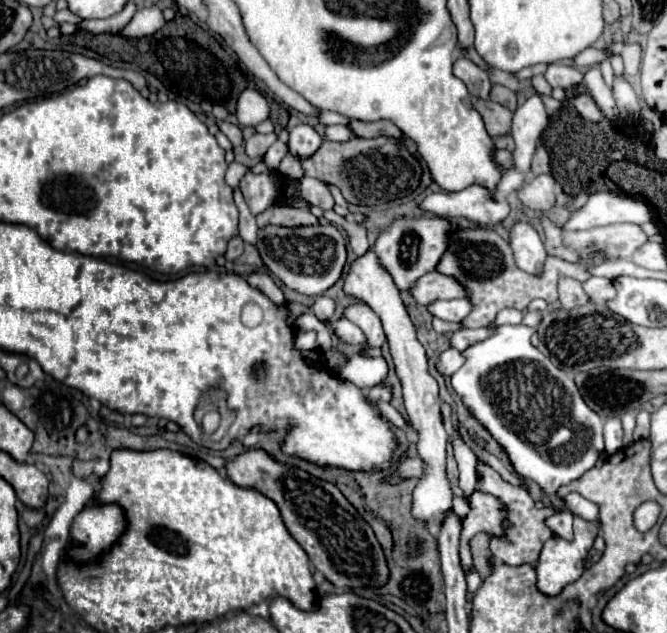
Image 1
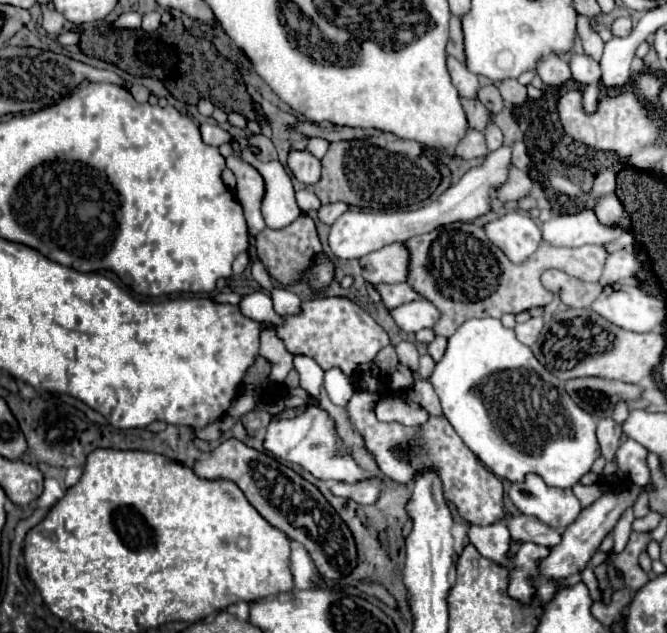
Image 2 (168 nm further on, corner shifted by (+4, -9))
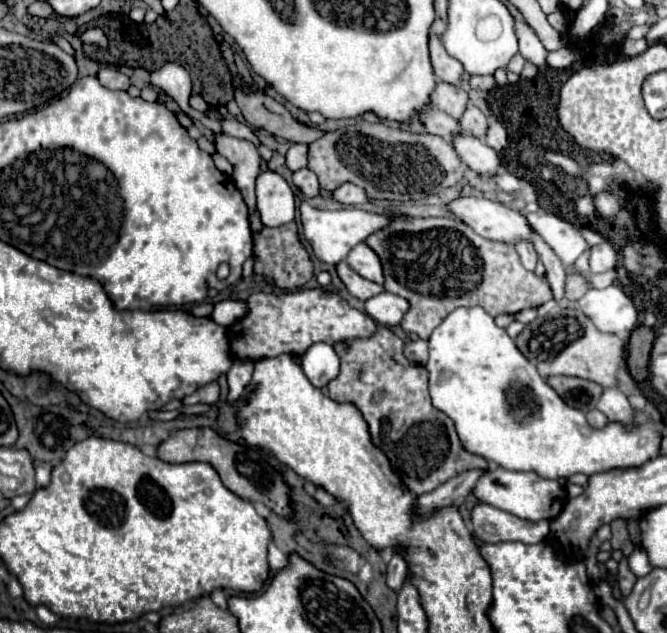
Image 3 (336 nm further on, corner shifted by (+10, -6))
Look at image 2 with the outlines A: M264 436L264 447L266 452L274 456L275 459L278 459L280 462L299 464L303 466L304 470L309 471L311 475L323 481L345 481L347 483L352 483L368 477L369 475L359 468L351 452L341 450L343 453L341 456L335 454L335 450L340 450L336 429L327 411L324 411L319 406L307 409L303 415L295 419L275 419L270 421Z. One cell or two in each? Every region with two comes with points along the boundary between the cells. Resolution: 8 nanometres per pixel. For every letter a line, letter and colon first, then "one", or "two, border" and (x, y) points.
A: one

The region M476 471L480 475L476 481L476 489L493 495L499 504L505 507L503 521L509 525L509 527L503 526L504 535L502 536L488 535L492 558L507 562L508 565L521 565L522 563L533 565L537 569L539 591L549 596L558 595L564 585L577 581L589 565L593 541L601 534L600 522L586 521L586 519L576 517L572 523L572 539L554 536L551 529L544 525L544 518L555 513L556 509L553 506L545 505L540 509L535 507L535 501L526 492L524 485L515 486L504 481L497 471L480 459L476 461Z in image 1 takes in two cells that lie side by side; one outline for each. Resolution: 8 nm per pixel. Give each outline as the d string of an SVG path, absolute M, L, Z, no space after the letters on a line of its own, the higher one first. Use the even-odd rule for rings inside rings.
M478 459L476 461L476 471L479 472L480 477L476 481L476 489L493 495L500 505L505 507L504 523L507 522L509 527L503 526L504 535L493 536L488 535L489 549L492 553L492 558L499 561L507 562L508 565L521 565L522 563L529 563L537 569L537 560L540 555L541 548L545 541L554 536L551 529L544 525L544 518L555 513L555 508L551 505L545 505L540 509L535 507L535 501L526 492L524 485L515 486L508 483L501 478L501 475L494 471L494 469L486 464L486 462Z
M576 517L572 523L573 537L572 539L562 539L562 537L552 536L545 541L541 548L539 558L537 560L537 585L539 591L549 596L556 596L563 589L564 585L569 585L573 581L577 581L586 566L589 565L590 550L593 547L593 541L601 534L600 522L586 521L580 517Z

